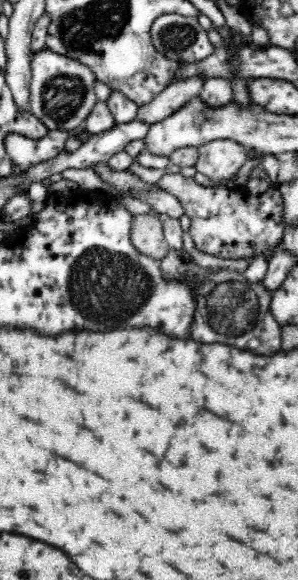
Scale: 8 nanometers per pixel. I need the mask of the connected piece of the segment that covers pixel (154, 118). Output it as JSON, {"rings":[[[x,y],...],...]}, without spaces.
{"rings":[[[192,76],[169,84],[148,104],[138,106],[135,120],[148,126],[164,120],[182,108],[193,96],[199,95],[207,76]]]}

